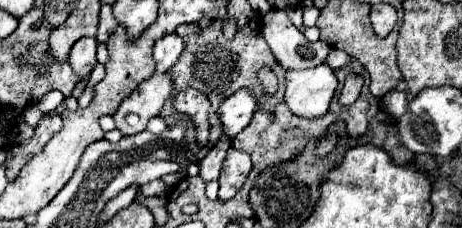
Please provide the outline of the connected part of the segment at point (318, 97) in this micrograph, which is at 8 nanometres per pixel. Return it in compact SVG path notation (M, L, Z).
M326 64L312 70L288 70L284 102L296 116L320 118L328 112L336 84L334 70Z

